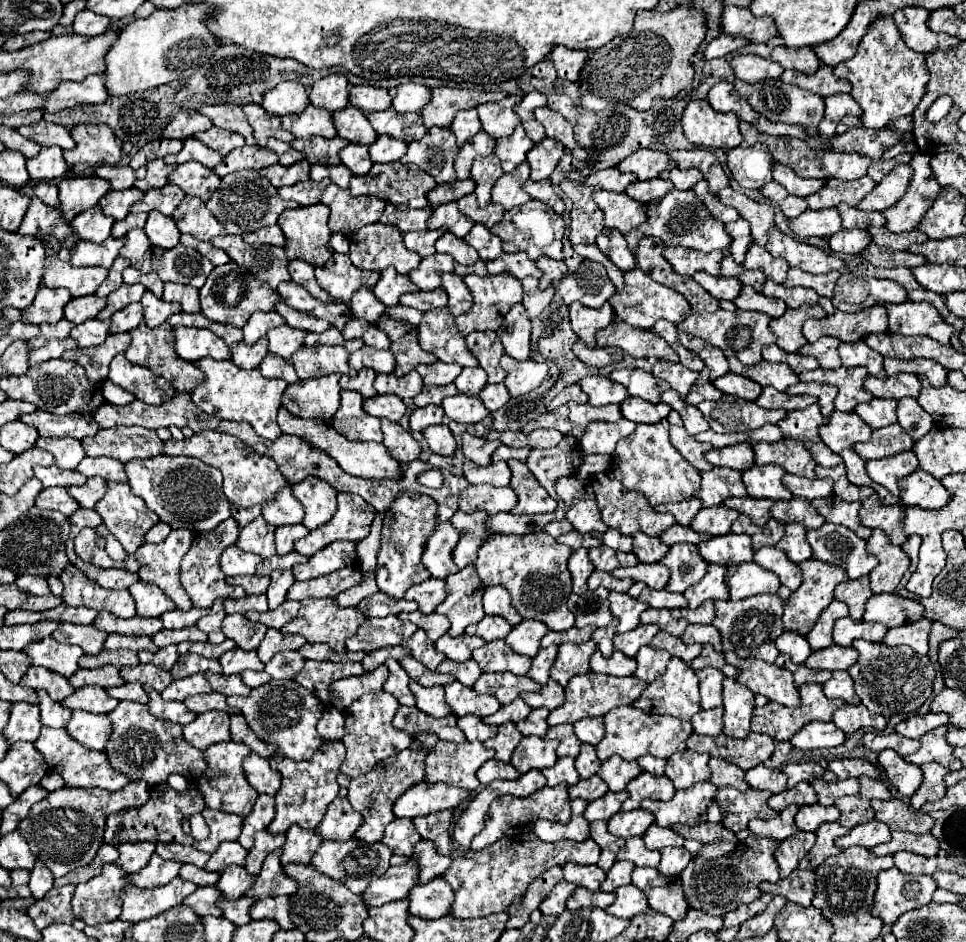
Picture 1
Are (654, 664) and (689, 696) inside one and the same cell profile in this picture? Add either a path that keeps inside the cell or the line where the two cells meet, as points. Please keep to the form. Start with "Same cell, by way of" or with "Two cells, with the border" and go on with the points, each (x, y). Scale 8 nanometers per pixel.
Two cells, with the border (648, 683), (654, 682), (659, 676), (661, 676), (661, 674), (665, 673), (667, 664), (669, 663), (669, 660), (672, 657)

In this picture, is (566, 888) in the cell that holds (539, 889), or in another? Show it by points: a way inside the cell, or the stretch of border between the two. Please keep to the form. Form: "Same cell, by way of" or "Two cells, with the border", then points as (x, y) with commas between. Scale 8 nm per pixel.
Two cells, with the border (539, 909), (541, 902), (547, 898), (551, 890), (559, 882), (564, 881)

